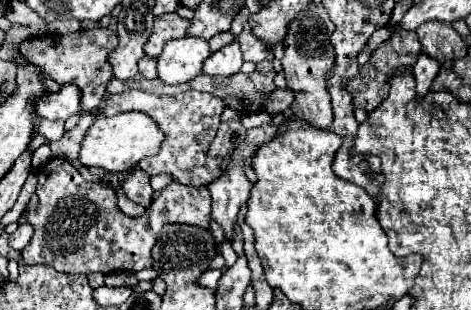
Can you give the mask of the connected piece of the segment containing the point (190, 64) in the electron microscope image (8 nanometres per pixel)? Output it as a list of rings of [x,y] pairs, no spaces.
[[[182,37],[168,41],[158,57],[158,77],[168,85],[192,81],[202,73],[202,63],[210,57],[206,39]]]

